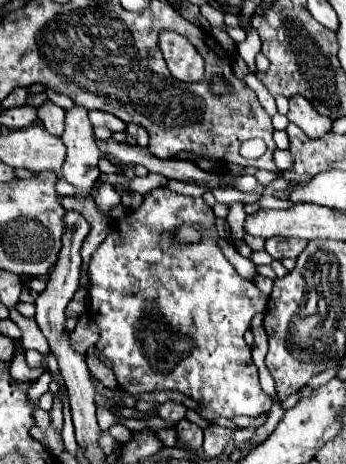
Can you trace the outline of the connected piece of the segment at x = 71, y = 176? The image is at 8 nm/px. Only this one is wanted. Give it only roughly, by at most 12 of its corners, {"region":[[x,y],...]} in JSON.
{"region":[[85,107],[65,109],[63,179],[85,197],[101,155]]}

